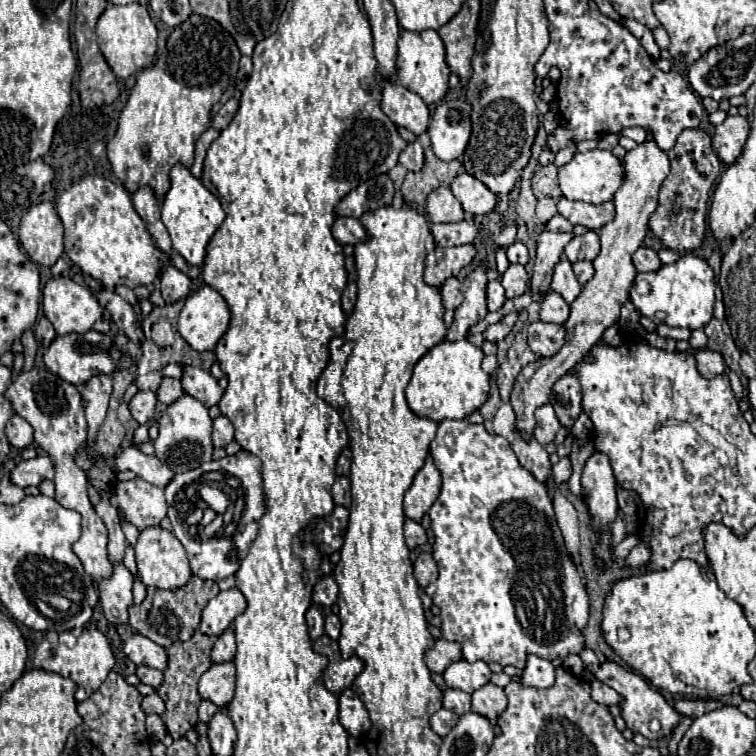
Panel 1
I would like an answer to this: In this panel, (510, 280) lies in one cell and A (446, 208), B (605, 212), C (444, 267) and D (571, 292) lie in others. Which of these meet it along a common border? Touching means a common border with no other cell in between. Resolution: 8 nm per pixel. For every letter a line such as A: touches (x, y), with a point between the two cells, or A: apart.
A: apart
B: apart
C: apart
D: apart

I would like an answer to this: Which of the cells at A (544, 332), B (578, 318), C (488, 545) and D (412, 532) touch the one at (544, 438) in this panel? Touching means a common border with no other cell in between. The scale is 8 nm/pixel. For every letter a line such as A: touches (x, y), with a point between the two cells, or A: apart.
A: apart
B: touches (535, 418)
C: apart
D: apart

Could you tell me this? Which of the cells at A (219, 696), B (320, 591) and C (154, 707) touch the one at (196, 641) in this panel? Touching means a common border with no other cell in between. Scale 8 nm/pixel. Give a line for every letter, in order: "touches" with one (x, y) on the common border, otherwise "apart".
A: touches (199, 679)
B: apart
C: touches (162, 701)

